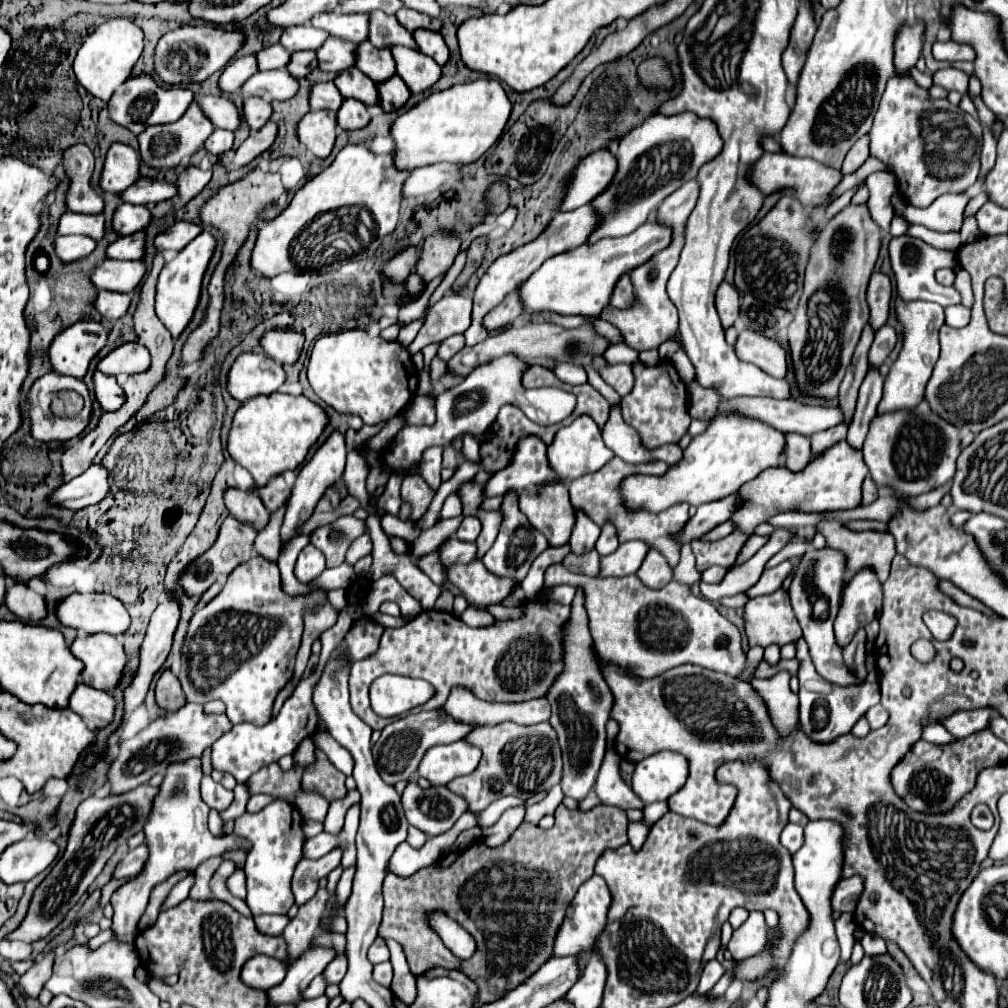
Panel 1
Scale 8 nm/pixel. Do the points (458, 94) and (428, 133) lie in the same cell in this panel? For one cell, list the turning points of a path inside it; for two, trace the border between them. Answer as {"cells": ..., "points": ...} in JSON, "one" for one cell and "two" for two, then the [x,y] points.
{"cells":"one","points":[[447,115]]}

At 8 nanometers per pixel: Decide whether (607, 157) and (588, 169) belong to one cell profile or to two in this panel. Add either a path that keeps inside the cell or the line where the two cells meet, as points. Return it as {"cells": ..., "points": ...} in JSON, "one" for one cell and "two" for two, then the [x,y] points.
{"cells":"one","points":[[600,166]]}

